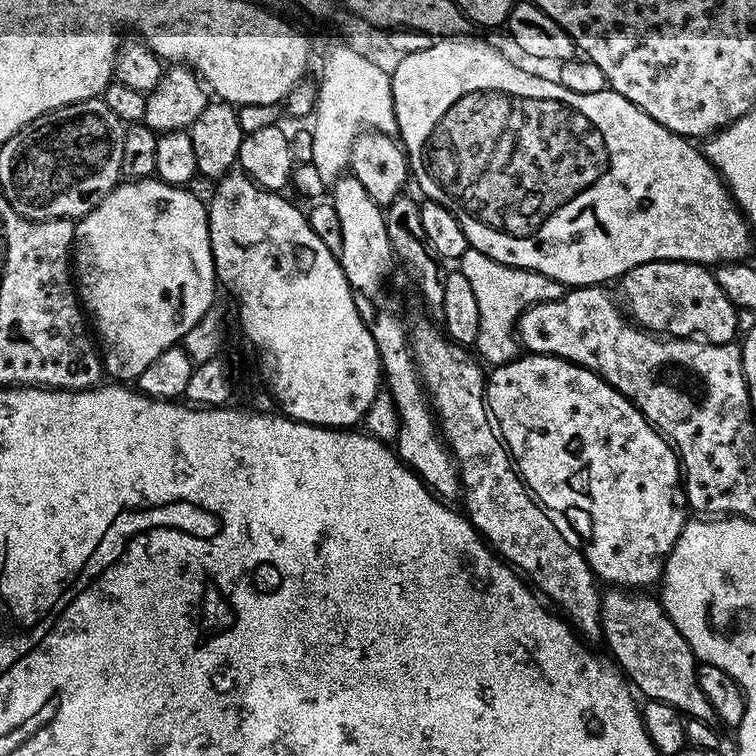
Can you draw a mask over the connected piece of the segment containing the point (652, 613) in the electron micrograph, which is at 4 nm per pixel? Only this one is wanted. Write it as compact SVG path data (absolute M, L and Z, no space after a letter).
M610 588L610 591L606 590L601 595L601 635L611 652L609 655L641 697L644 695L647 701L666 702L689 719L713 725L717 721L716 711L710 706L709 700L705 698L697 682L698 661L693 654L692 647L674 626L673 620L665 613L663 603L659 599L654 600L652 597L644 595L648 594L626 588Z

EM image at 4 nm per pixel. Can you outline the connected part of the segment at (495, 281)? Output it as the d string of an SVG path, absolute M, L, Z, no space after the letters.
M471 246L460 256L458 270L466 274L474 290L474 298L478 301L478 314L480 315L480 334L485 341L487 339L504 340L508 335L511 337L525 310L535 304L562 298L566 291L565 285L546 274L529 268L506 266Z

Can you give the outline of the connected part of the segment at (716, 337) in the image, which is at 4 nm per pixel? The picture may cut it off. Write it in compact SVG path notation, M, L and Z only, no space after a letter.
M655 260L634 266L619 284L619 295L627 315L639 327L653 334L663 334L668 338L703 338L709 344L731 344L737 339L738 309L731 304L715 275L705 265L690 264L687 260Z

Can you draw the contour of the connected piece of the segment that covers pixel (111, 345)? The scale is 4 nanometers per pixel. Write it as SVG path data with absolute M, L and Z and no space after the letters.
M148 177L142 180L134 180L134 181L125 181L118 184L114 191L111 191L110 194L103 199L90 214L86 216L81 216L79 220L75 221L76 225L76 238L74 247L70 253L71 259L74 261L74 284L78 289L78 299L82 305L83 311L85 313L90 314L92 312L92 316L96 319L96 328L94 324L94 332L98 337L98 348L102 353L102 363L104 365L105 373L113 381L116 382L132 382L135 381L136 377L142 374L142 370L146 370L146 366L150 366L150 362L154 362L154 358L158 358L158 354L162 354L162 350L166 350L167 348L177 347L183 341L185 334L190 331L191 327L194 326L202 317L207 313L208 308L213 307L214 301L212 300L216 296L216 288L218 289L218 281L216 279L216 267L214 266L214 258L212 257L212 247L210 246L210 230L208 229L208 209L206 207L205 201L202 199L199 200L198 197L195 196L194 193L188 192L187 187L177 186L175 184L168 184L159 178L151 178Z

